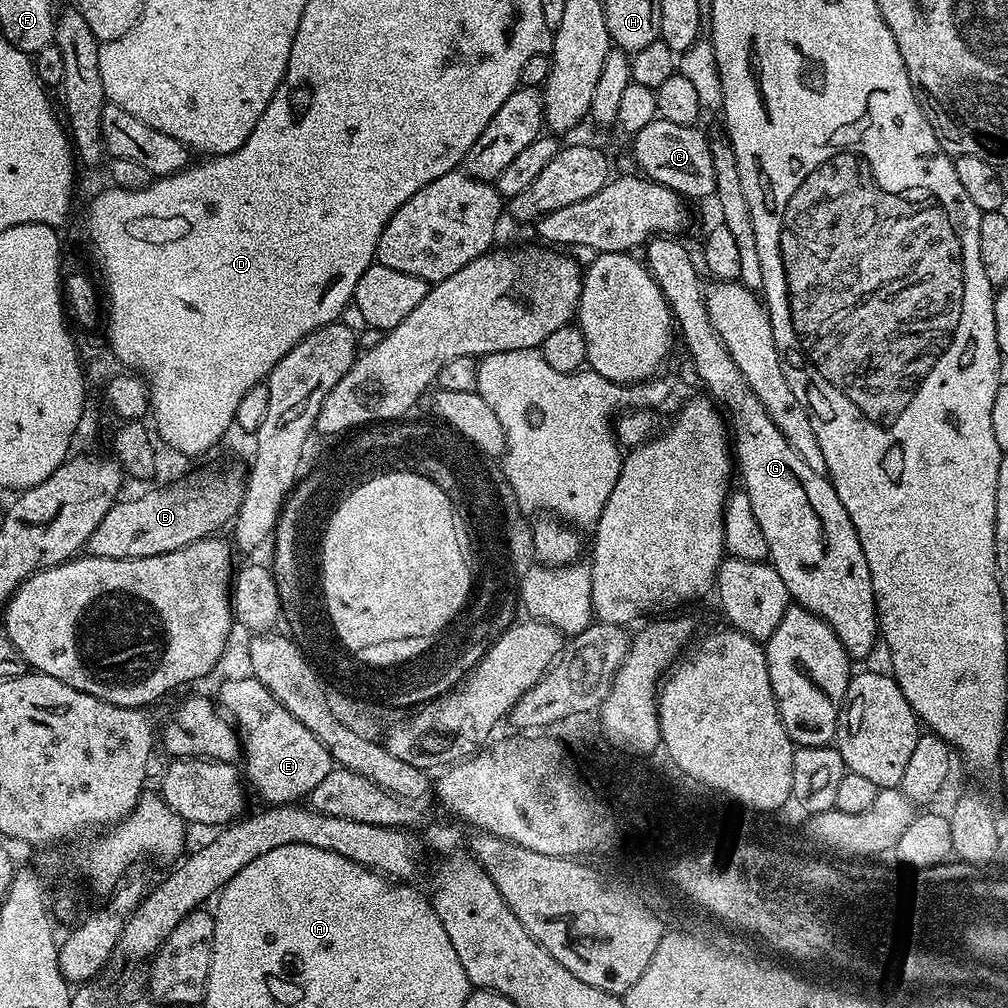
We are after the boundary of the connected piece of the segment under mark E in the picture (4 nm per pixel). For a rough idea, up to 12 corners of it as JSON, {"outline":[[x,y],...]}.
{"outline":[[255,676],[218,704],[243,779],[276,806],[303,801],[334,761]]}

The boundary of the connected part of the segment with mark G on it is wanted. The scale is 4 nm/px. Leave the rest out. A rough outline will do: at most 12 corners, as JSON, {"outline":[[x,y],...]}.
{"outline":[[680,238],[642,256],[730,421],[768,560],[853,661],[878,644],[862,542],[711,324]]}

